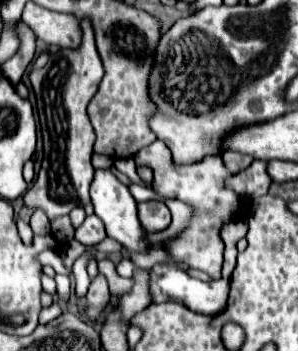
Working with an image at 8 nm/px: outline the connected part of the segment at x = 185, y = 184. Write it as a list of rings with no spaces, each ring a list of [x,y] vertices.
[[[155,140],[153,144],[149,144],[147,148],[143,148],[135,154],[135,162],[147,164],[153,168],[153,172],[155,172],[153,190],[155,192],[159,192],[165,198],[177,198],[177,200],[195,204],[195,220],[191,220],[187,232],[183,232],[183,236],[179,236],[179,240],[175,240],[175,244],[167,244],[167,252],[173,254],[177,260],[187,262],[191,268],[207,272],[215,280],[221,278],[223,240],[219,238],[219,228],[235,216],[235,208],[239,208],[239,204],[243,200],[235,192],[223,188],[223,178],[229,176],[229,172],[223,166],[222,156],[206,156],[201,162],[175,165],[169,148],[161,140]]]

